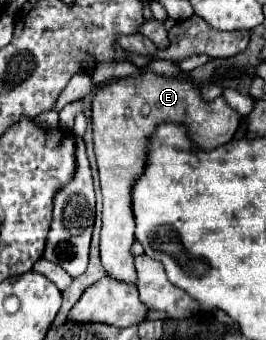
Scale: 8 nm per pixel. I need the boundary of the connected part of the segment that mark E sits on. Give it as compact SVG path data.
M143 67L137 75L111 79L95 91L91 101L91 125L97 169L103 191L103 227L101 227L101 261L105 271L119 281L135 283L135 265L131 245L135 241L135 219L131 211L131 183L141 175L145 165L147 135L161 121L187 123L191 139L203 149L219 147L233 139L241 115L225 103L223 97L203 101L199 87L185 73L157 75Z

